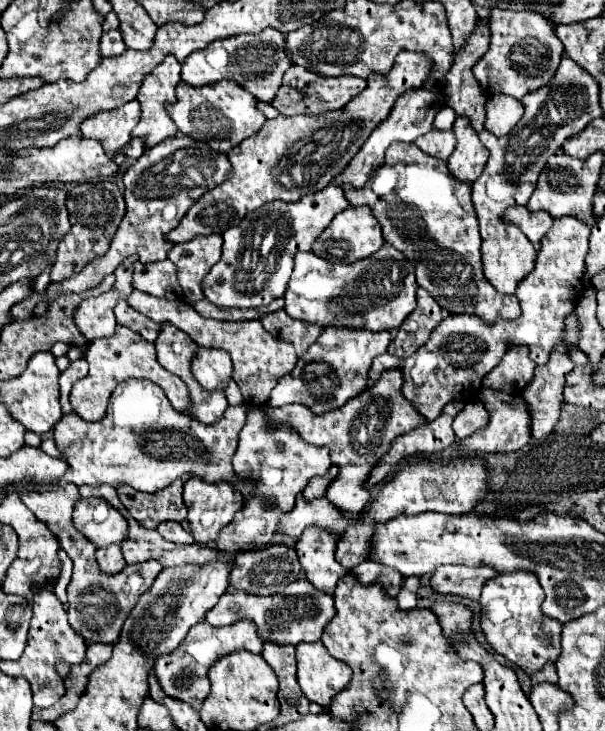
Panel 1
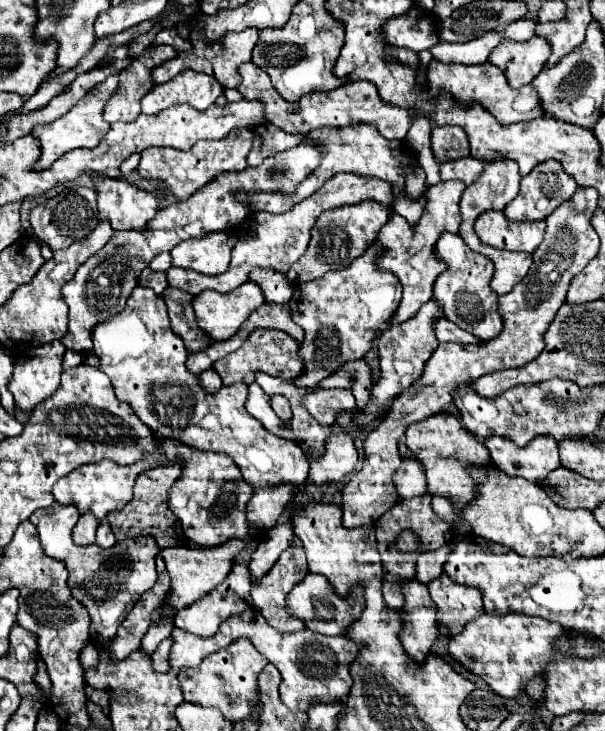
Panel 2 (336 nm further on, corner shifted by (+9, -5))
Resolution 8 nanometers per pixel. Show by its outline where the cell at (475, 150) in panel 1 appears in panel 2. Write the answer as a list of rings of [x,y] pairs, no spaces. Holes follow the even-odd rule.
[[[460,180],[440,182],[436,186],[430,186],[426,190],[424,214],[420,216],[416,226],[410,226],[406,220],[400,218],[400,215],[393,213],[388,218],[386,226],[380,230],[376,242],[384,248],[384,254],[380,256],[378,266],[394,272],[404,288],[402,302],[398,306],[396,314],[390,318],[392,324],[398,324],[398,322],[412,318],[418,312],[418,308],[432,298],[434,280],[446,270],[446,264],[442,260],[438,260],[438,256],[436,256],[436,242],[438,242],[442,232],[456,232],[458,234],[460,222],[462,222],[458,202],[460,202],[464,188],[466,186]]]

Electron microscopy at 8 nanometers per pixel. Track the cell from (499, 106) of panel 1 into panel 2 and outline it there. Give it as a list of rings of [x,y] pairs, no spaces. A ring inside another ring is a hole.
[[[432,60],[428,64],[426,76],[428,76],[428,82],[434,92],[438,92],[438,90],[450,92],[458,102],[478,102],[504,126],[514,124],[514,122],[534,120],[534,118],[546,114],[546,112],[542,112],[542,102],[538,98],[538,92],[532,86],[522,86],[522,88],[514,90],[506,82],[506,76],[502,74],[502,70],[498,70],[498,66],[494,66],[490,62],[466,66],[466,64],[452,64],[452,62],[446,64],[446,62]]]

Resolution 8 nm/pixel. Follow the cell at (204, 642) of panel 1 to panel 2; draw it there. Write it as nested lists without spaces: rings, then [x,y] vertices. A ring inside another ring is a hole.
[[[250,608],[242,614],[234,614],[228,620],[224,620],[222,626],[218,628],[218,632],[210,638],[200,638],[194,634],[182,632],[178,628],[174,628],[172,636],[174,636],[174,646],[170,652],[172,670],[194,668],[202,662],[202,658],[206,658],[208,654],[212,654],[220,648],[230,646],[234,640],[250,638],[252,644],[256,646],[256,650],[262,656],[266,656],[280,670],[282,702],[292,710],[304,710],[304,712],[310,708],[310,700],[332,702],[332,700],[342,700],[348,696],[350,686],[352,686],[350,664],[354,662],[358,650],[362,650],[362,644],[356,644],[346,636],[326,638],[322,634],[314,634],[308,628],[294,632],[294,634],[282,634],[282,632],[274,630],[272,626],[268,626],[266,620],[262,618],[262,614],[258,614],[258,610],[254,610],[254,608]]]

